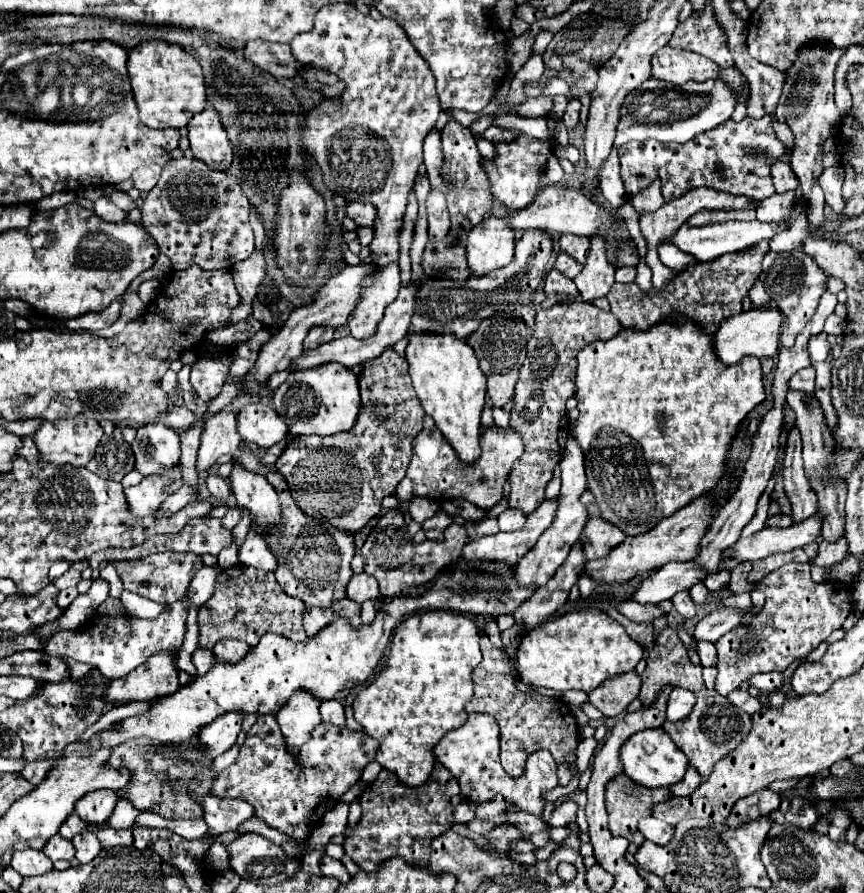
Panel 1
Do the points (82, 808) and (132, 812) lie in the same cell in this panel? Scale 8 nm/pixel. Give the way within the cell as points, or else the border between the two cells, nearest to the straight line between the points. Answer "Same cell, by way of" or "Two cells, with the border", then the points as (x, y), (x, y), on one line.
Two cells, with the border (107, 826), (108, 822), (110, 821), (110, 818), (112, 817), (112, 814), (115, 812), (115, 807), (118, 805), (119, 799), (121, 797)

